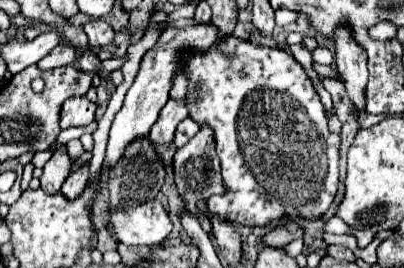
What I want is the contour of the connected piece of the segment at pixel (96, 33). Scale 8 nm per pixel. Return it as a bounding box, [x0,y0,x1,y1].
[83,19,115,47]

